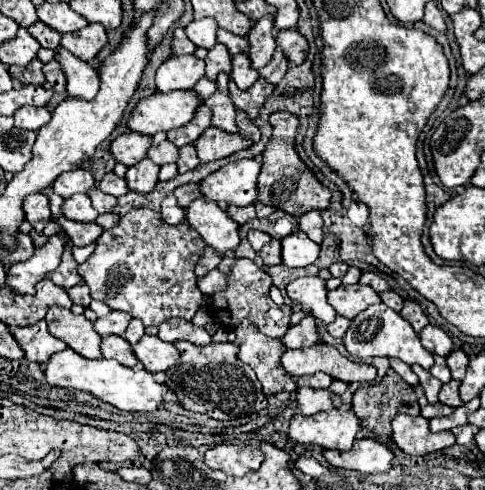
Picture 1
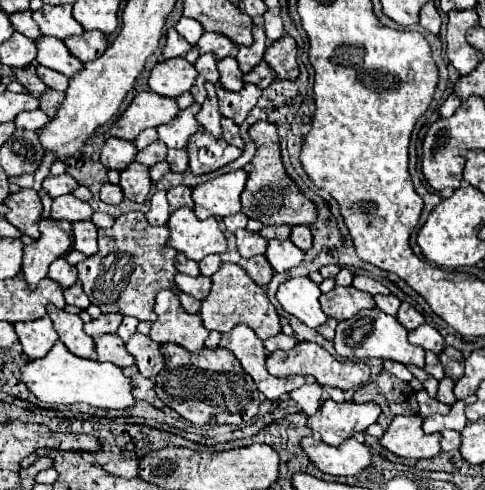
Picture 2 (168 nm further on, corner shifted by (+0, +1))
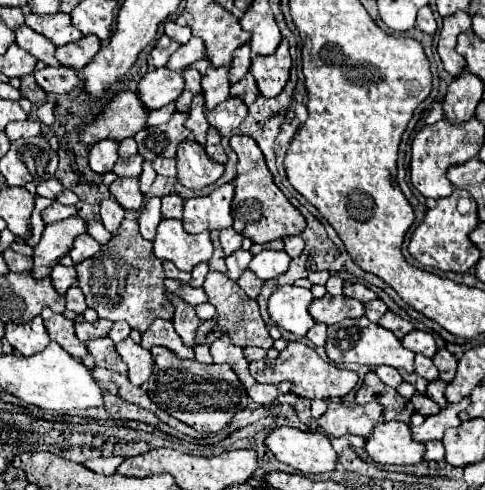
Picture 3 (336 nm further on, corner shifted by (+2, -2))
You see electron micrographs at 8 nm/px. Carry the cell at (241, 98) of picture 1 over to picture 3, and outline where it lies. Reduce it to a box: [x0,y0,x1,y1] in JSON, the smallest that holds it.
[205,99,247,135]

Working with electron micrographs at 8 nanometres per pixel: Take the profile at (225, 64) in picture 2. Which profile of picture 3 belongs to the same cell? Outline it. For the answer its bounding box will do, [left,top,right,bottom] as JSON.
[201,67,231,111]

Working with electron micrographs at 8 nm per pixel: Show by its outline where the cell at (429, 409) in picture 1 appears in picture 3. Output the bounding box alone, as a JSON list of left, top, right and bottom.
[411,393,439,415]

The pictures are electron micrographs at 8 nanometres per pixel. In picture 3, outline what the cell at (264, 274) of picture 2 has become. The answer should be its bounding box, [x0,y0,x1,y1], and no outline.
[237,269,263,299]

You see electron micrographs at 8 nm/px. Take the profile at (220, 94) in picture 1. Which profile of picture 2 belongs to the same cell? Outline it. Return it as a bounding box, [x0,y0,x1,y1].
[197,82,221,138]

